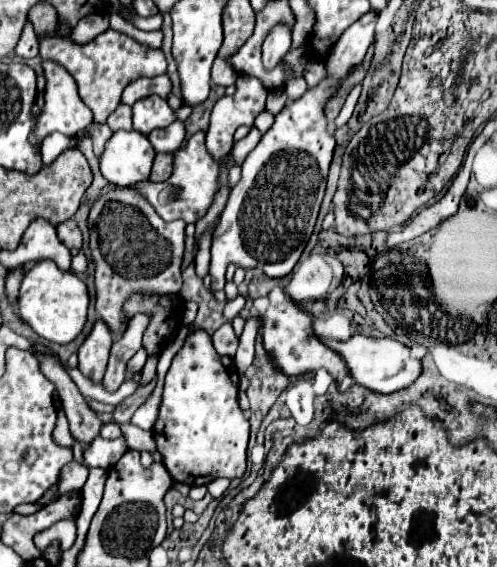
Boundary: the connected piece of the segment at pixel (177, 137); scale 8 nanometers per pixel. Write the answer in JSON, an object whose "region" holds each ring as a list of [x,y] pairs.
{"region":[[[175,121],[175,125],[155,129],[151,135],[147,135],[153,149],[157,153],[173,153],[177,151],[185,141],[185,127],[181,121]]]}

